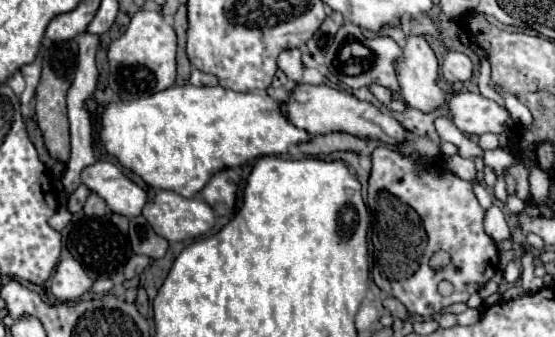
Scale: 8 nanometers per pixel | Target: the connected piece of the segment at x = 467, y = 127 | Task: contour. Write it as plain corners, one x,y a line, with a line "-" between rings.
461,91
447,103
453,125
467,135
498,134
513,127
509,111
483,95

